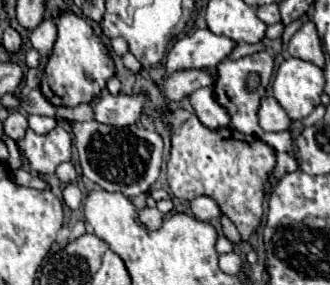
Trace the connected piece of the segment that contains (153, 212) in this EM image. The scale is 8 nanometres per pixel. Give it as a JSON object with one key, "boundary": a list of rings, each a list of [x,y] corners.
{"boundary":[[[142,208],[142,210],[138,210],[138,218],[140,218],[140,222],[148,228],[148,230],[156,230],[160,224],[162,224],[162,214],[160,214],[160,210],[158,208]]]}

